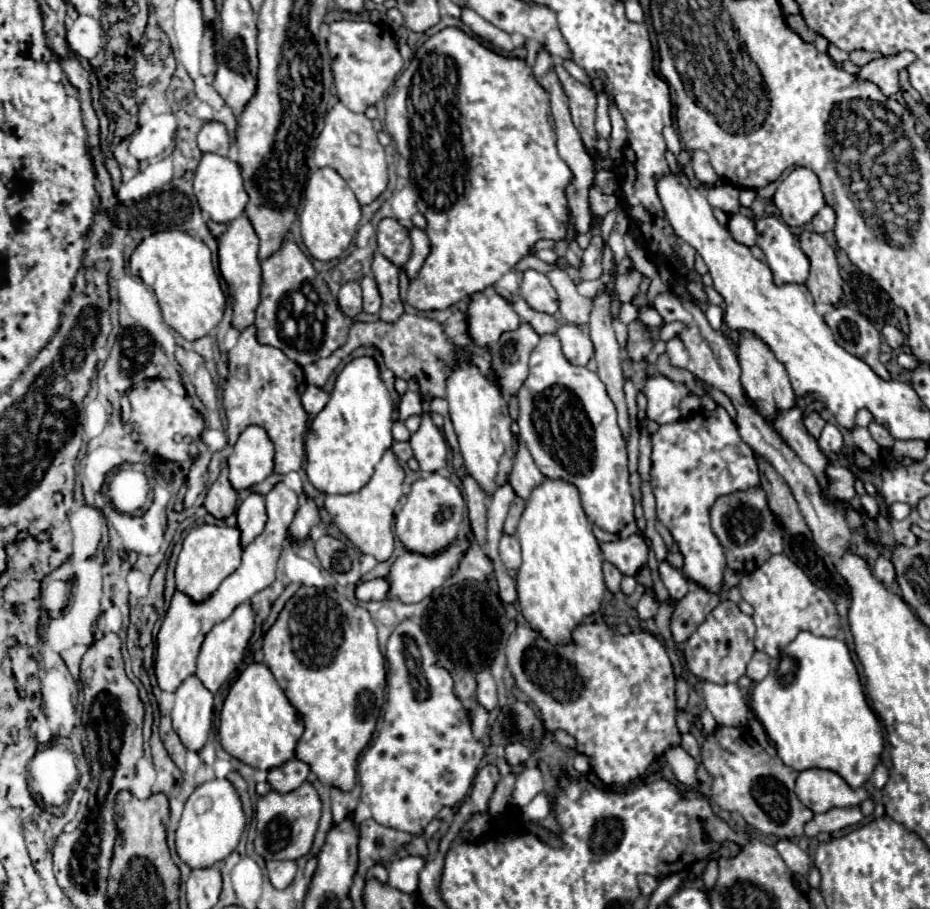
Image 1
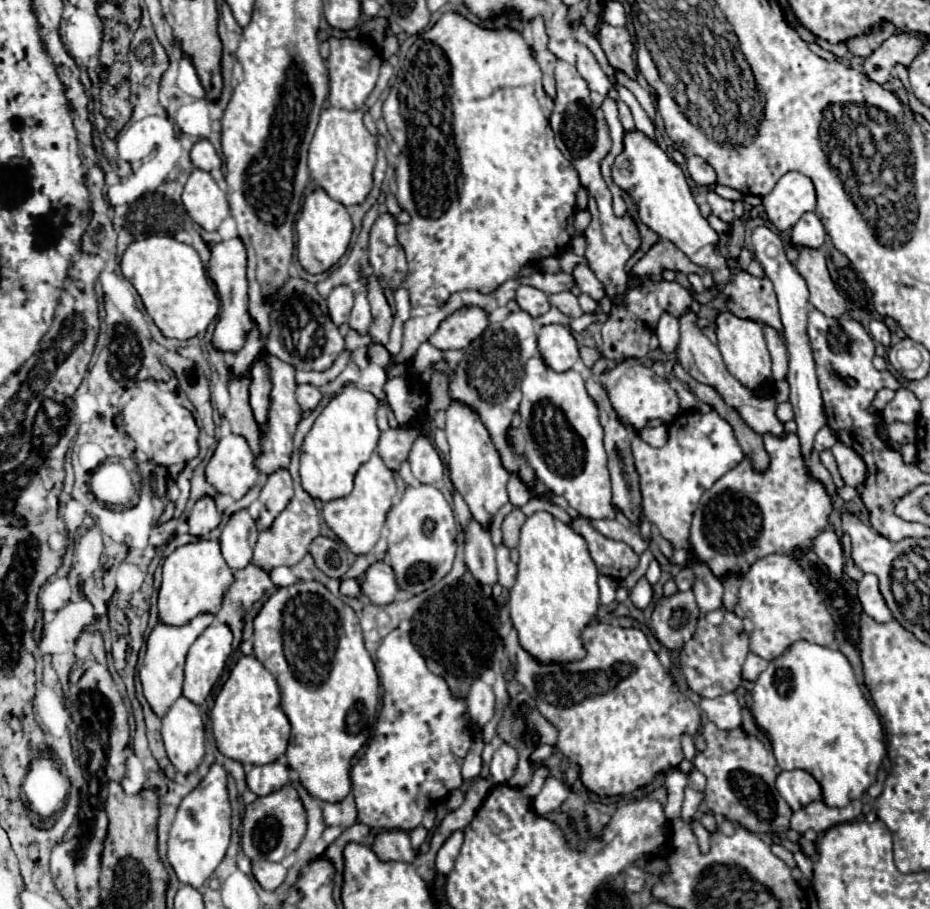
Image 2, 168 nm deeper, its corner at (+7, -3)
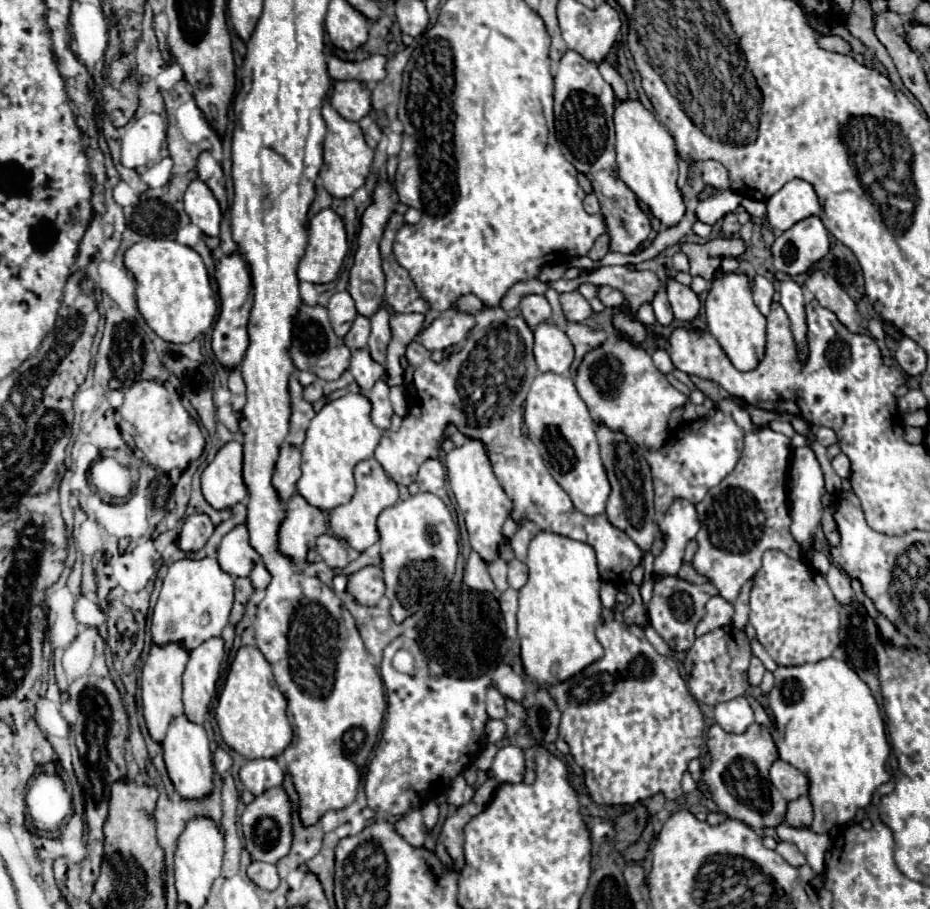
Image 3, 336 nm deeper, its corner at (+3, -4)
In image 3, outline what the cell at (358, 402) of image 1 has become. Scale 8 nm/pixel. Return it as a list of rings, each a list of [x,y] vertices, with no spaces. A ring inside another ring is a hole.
[[[345,395],[327,403],[311,419],[307,439],[301,447],[303,475],[297,481],[297,493],[323,511],[347,503],[355,491],[353,469],[359,461],[373,457],[381,435],[383,431],[371,421],[371,401],[365,395]]]

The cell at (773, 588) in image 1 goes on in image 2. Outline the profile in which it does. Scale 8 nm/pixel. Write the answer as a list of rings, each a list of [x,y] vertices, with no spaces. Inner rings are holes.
[[[771,554],[759,558],[741,578],[739,606],[755,626],[751,634],[751,652],[765,660],[779,658],[797,640],[813,642],[819,646],[831,646],[835,640],[833,618],[821,594],[791,556]]]

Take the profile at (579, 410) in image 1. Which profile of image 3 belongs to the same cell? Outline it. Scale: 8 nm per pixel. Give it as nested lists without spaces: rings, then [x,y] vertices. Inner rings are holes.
[[[537,373],[523,407],[529,439],[539,447],[545,467],[553,479],[563,487],[563,491],[571,497],[573,505],[581,513],[603,515],[611,487],[605,475],[605,465],[601,461],[595,423],[589,415],[589,409],[585,407],[585,401],[575,389],[573,377]]]

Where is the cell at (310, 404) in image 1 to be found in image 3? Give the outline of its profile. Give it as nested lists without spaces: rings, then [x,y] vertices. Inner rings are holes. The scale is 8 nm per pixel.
[[[317,381],[317,383],[313,383],[313,385],[307,385],[303,397],[305,397],[305,401],[309,401],[309,403],[319,401],[319,399],[323,397],[323,383]]]

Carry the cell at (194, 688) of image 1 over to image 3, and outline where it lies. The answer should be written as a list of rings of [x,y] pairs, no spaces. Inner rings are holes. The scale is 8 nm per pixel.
[[[177,715],[169,725],[167,737],[163,739],[163,757],[169,771],[169,777],[181,797],[197,799],[207,795],[213,789],[213,757],[209,749],[209,739],[205,727],[187,719],[187,715]]]

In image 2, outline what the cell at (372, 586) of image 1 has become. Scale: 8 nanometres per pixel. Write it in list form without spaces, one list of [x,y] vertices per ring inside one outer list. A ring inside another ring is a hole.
[[[341,580],[341,586],[339,586],[339,592],[343,594],[343,596],[353,596],[353,598],[357,598],[359,594],[361,594],[361,588],[359,588],[359,582],[357,580]]]

